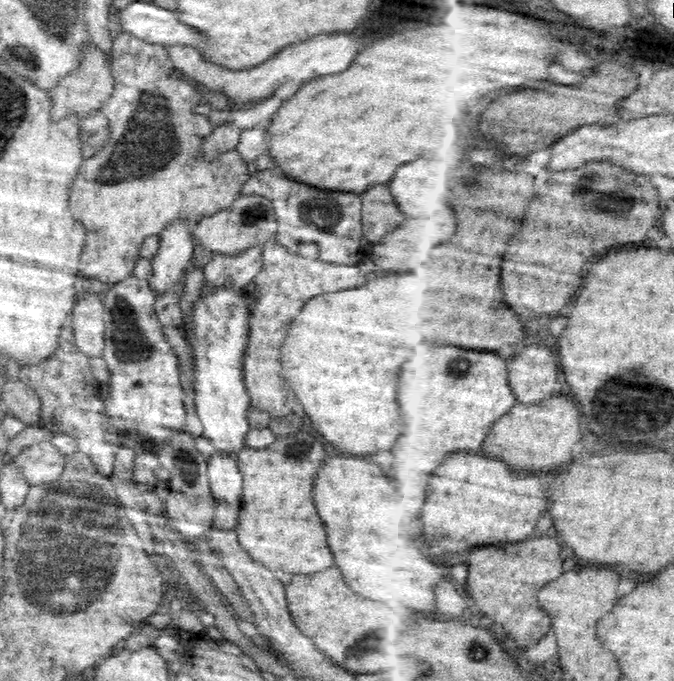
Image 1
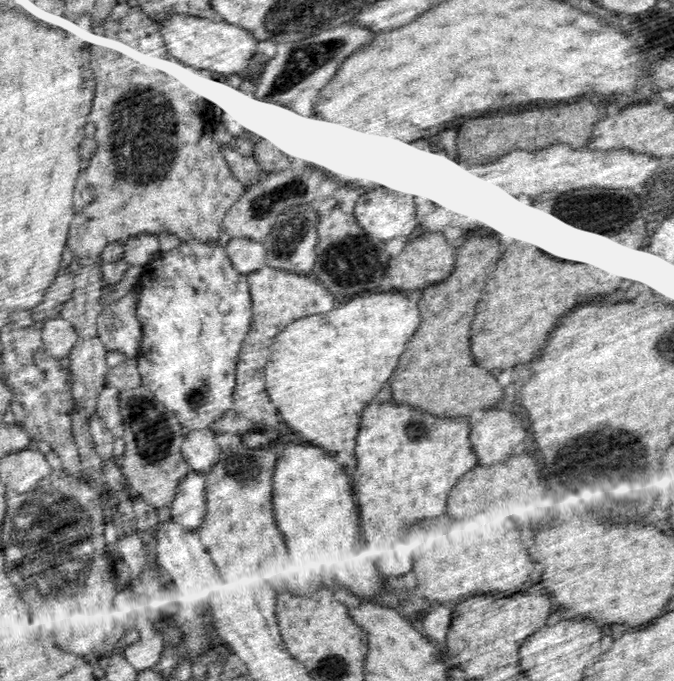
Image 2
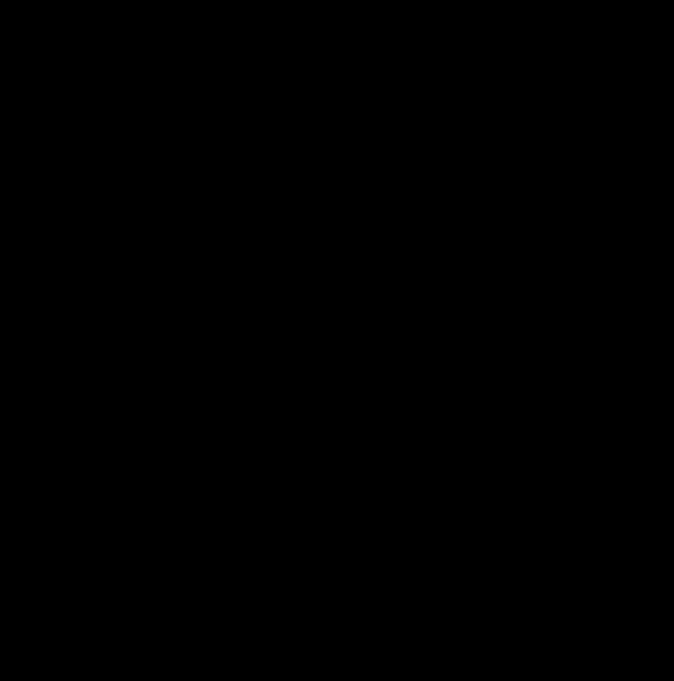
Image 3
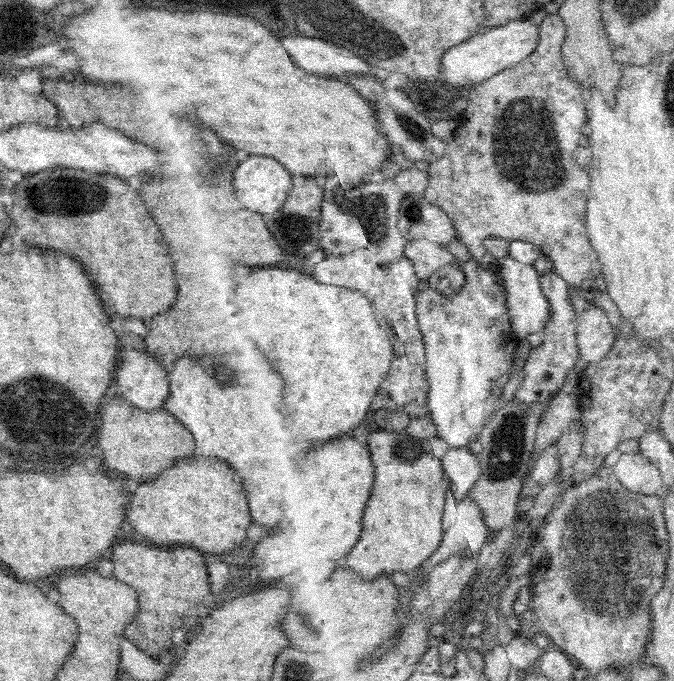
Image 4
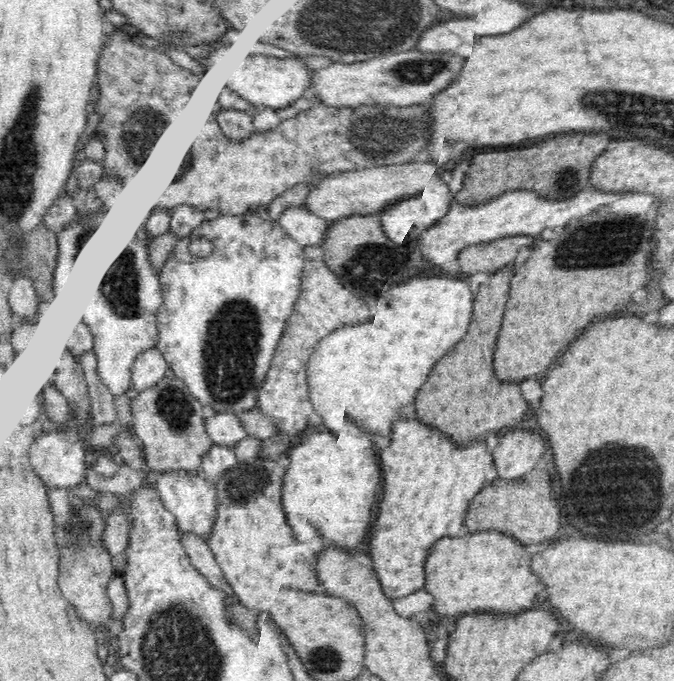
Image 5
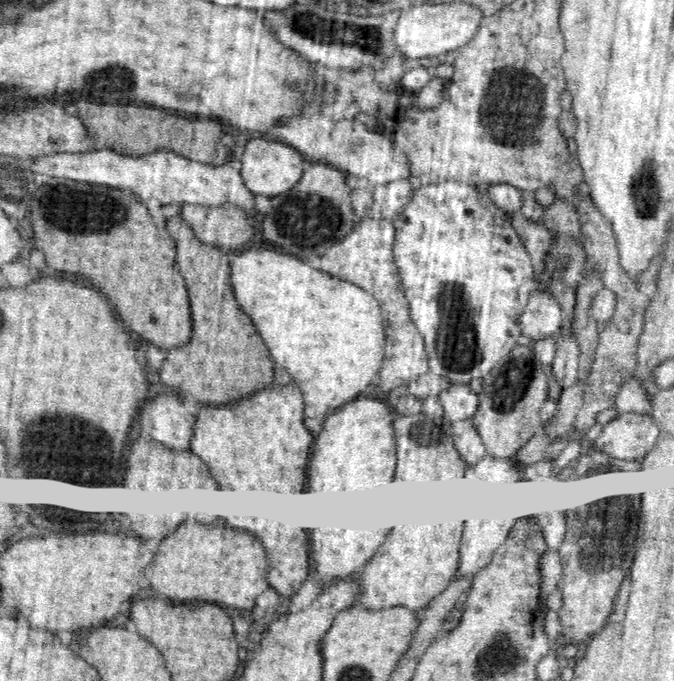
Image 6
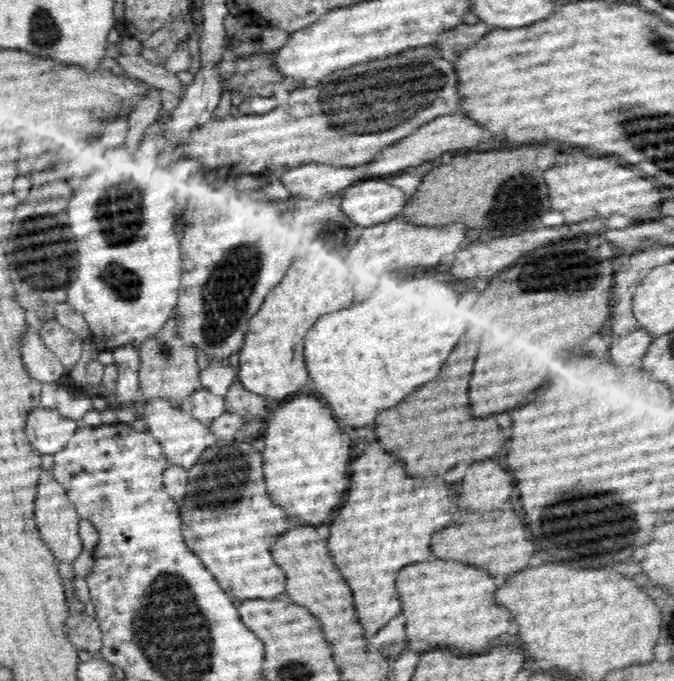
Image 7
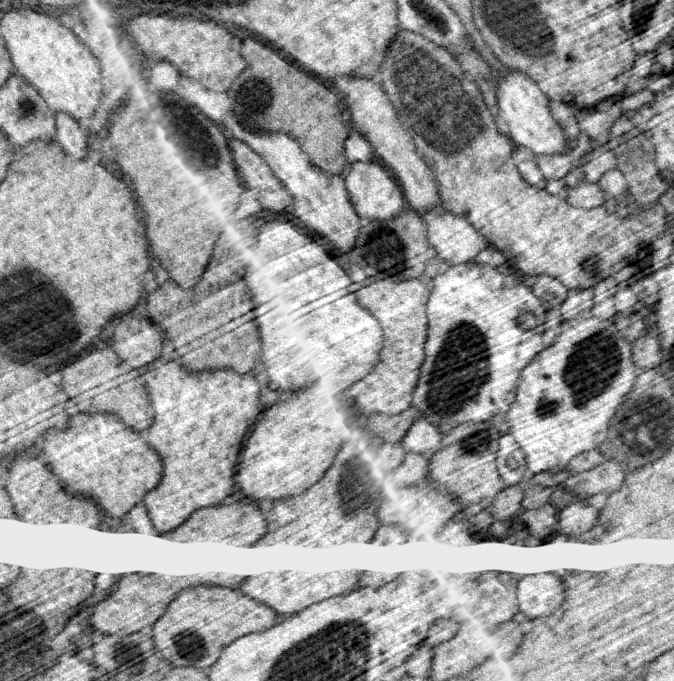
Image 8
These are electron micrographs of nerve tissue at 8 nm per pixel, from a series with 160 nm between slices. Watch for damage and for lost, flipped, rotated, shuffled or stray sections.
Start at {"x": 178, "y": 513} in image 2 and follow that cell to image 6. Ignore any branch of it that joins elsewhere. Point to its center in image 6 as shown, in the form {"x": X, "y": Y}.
{"x": 471, "y": 450}

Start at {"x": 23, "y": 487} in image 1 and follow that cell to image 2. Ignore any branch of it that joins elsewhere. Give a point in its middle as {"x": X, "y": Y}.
{"x": 7, "y": 438}

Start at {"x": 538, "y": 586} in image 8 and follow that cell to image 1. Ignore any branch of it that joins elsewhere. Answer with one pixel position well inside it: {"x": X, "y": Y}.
{"x": 42, "y": 463}

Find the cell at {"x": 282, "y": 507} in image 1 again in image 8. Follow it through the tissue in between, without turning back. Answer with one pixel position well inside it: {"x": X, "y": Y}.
{"x": 318, "y": 533}

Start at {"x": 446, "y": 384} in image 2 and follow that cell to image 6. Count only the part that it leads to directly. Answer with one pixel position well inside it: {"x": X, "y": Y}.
{"x": 226, "y": 357}

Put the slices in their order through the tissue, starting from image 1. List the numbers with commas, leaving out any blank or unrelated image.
1, 4, 2, 6, 5, 8, 7

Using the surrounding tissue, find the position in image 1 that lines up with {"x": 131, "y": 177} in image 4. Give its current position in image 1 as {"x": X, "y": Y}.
{"x": 536, "y": 189}

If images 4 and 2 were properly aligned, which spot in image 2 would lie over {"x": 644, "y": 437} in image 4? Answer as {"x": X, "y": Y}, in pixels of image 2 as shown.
{"x": 16, "y": 439}

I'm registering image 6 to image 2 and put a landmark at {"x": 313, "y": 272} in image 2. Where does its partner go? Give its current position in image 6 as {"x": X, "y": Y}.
{"x": 338, "y": 227}

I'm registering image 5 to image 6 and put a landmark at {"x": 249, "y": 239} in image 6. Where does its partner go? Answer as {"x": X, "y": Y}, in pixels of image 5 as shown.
{"x": 446, "y": 265}

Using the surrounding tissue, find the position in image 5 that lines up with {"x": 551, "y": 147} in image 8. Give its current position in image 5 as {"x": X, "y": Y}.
{"x": 262, "y": 90}

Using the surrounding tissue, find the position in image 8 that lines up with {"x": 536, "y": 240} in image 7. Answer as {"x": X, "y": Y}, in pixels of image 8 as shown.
{"x": 219, "y": 137}

